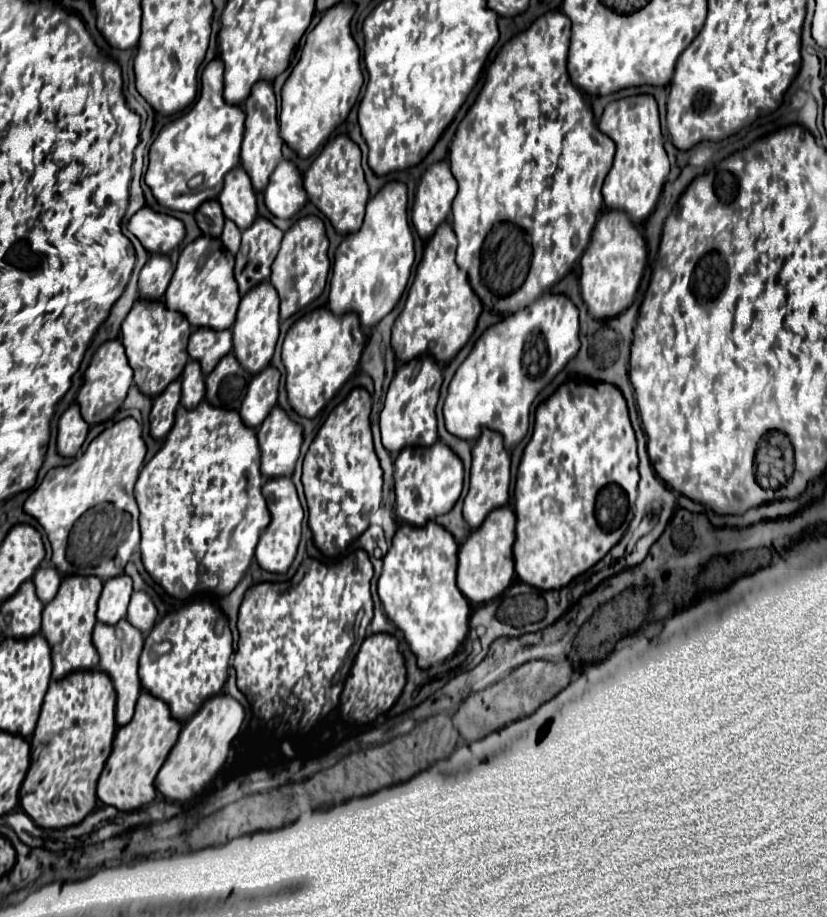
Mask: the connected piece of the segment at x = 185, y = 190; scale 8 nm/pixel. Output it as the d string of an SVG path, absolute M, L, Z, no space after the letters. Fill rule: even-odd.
M215 58L205 66L205 70L201 74L201 96L199 96L199 100L191 106L189 112L185 112L177 120L169 122L167 126L163 126L163 130L159 132L155 142L151 144L145 184L151 188L157 202L161 206L165 206L165 208L171 208L171 210L195 212L205 200L215 200L219 196L221 188L223 188L225 174L239 164L239 148L241 148L241 140L243 140L243 124L245 124L243 110L239 106L231 106L231 104L227 104L223 100L223 62L219 58ZM195 174L203 174L205 180L201 184L201 188L189 190L187 182Z

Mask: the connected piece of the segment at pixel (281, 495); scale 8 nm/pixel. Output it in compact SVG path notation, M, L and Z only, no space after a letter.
M271 478L271 480L267 480L267 484L263 486L263 496L265 496L267 508L271 512L271 524L267 526L267 530L259 538L255 558L257 558L257 562L263 570L275 572L275 574L285 574L289 570L295 554L297 554L297 546L299 546L299 540L301 540L303 508L301 508L301 502L297 498L295 484L291 482L291 478Z

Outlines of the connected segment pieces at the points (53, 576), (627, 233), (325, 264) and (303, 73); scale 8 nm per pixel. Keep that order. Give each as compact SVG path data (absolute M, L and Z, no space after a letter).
M39 568L33 576L33 582L37 586L37 596L43 604L55 598L59 584L61 584L61 574L55 568Z
M621 210L605 212L591 234L591 242L580 259L579 284L589 314L597 320L609 320L631 306L647 262L647 248L641 232Z
M305 216L285 232L281 250L271 266L273 270L271 284L277 288L281 296L281 320L293 316L297 310L305 308L309 302L313 302L323 292L327 284L329 266L331 266L327 248L329 248L329 240L325 234L325 224L317 216Z
M337 4L323 14L321 22L307 34L307 42L301 52L301 60L293 68L291 76L287 78L287 82L283 86L281 114L279 114L281 138L287 142L287 146L291 150L297 152L299 158L311 156L329 138L329 134L335 130L335 126L345 122L349 110L355 106L357 96L361 92L361 86L363 86L363 72L361 72L361 64L359 64L361 54L351 36L351 28L349 28L353 12L355 12L353 4Z

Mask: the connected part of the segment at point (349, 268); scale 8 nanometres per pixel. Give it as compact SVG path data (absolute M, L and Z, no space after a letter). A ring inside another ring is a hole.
M389 182L369 200L361 230L345 236L335 252L329 290L331 312L337 316L355 312L365 328L375 326L399 302L411 276L413 260L413 234L407 222L407 186L403 182ZM377 284L379 290L375 294Z

